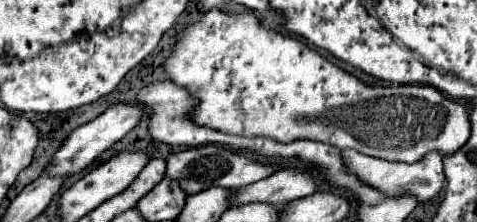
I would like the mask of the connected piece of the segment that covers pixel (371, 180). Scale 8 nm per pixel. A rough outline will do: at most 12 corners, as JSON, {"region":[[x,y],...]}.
{"region":[[341,150],[345,170],[387,196],[431,200],[445,182],[443,158],[397,164]]}

